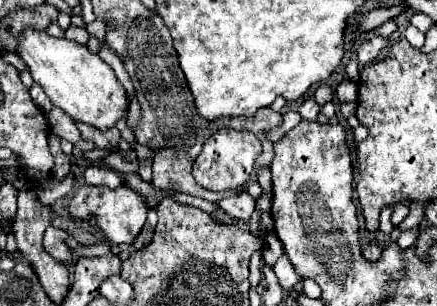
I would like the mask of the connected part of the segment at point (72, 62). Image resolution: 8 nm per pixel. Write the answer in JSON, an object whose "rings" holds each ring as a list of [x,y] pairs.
{"rings":[[[26,28],[18,46],[20,58],[32,72],[34,82],[38,82],[54,106],[62,108],[76,122],[84,122],[100,132],[114,128],[128,112],[128,96],[114,70],[86,46],[72,42],[68,38],[52,38],[46,32],[36,32]]]}

